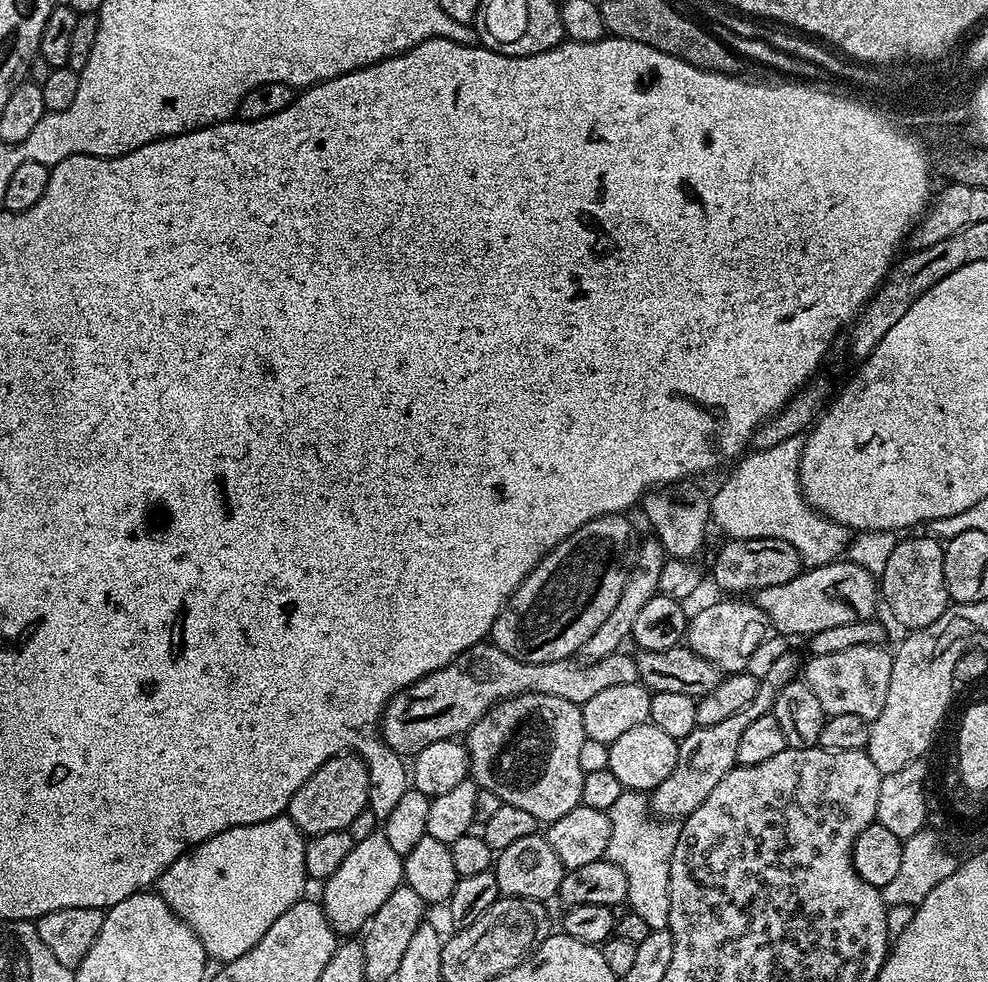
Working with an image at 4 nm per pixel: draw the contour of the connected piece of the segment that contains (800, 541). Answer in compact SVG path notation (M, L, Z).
M798 435L778 442L778 446L749 451L721 482L720 489L711 493L712 524L720 527L728 540L774 538L790 542L798 550L801 565L817 568L841 559L854 536L849 528L821 516L805 500L800 488L804 441L805 437Z

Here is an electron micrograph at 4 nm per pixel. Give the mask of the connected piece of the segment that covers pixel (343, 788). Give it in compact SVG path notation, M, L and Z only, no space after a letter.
M345 754L330 758L300 789L294 798L290 798L286 815L298 826L305 837L311 838L327 832L342 832L369 807L368 791L370 790L370 774L364 761L359 754Z

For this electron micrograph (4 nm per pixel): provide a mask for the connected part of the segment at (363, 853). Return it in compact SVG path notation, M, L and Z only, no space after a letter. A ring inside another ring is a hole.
M377 830L372 832L366 839L357 841L351 848L350 854L346 856L345 861L341 866L335 870L334 874L323 883L322 898L320 897L320 904L326 913L332 928L335 929L337 935L352 936L359 933L372 919L383 902L390 898L390 894L396 888L401 887L403 883L404 865L403 857L394 850L391 846L389 839L383 834L383 831Z

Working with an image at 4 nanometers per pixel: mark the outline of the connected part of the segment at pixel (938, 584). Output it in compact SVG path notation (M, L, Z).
M908 534L905 538L897 539L896 545L894 546L894 552L890 555L890 558L887 559L886 568L883 573L878 576L878 587L880 589L880 595L882 597L883 603L888 603L888 608L892 611L892 616L897 620L898 623L904 627L904 630L915 630L918 628L925 628L930 626L930 622L938 622L938 618L942 618L942 614L945 610L948 609L949 599L948 591L946 590L946 574L944 573L944 544L941 543L937 537L931 534L923 534L924 536L912 536L916 534Z

